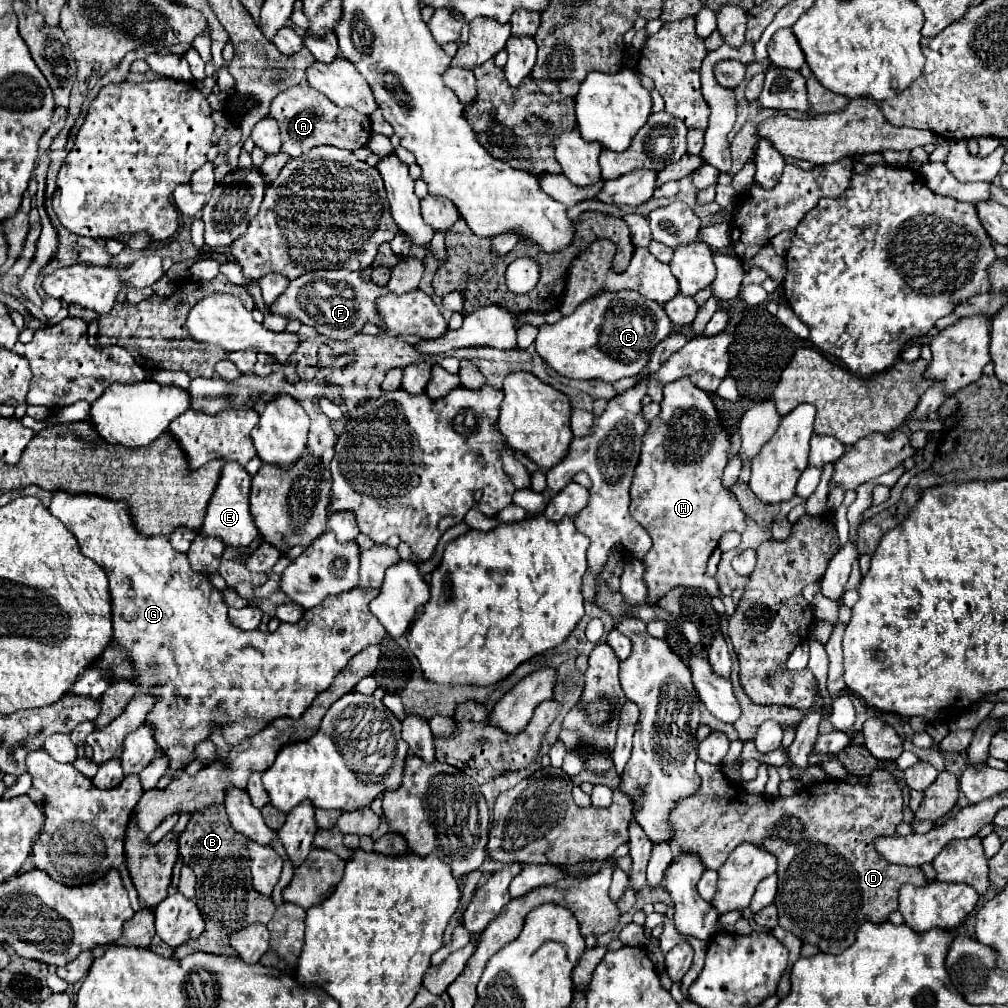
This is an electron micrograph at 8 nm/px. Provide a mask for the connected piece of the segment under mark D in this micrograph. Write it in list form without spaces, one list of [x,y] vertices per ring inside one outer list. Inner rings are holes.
[[[702,760],[696,762],[696,772],[702,778],[700,790],[692,798],[680,800],[670,814],[672,826],[676,828],[676,836],[670,842],[672,856],[676,858],[676,854],[698,854],[706,868],[718,870],[728,854],[744,842],[772,852],[772,856],[776,856],[778,860],[776,876],[780,892],[776,892],[774,898],[774,904],[778,908],[778,924],[796,934],[802,942],[820,946],[822,952],[844,952],[848,946],[852,946],[854,934],[862,922],[886,922],[890,912],[898,910],[898,890],[902,884],[910,882],[914,886],[924,886],[928,882],[920,868],[892,864],[874,848],[876,838],[898,836],[896,828],[902,822],[902,794],[898,782],[890,772],[874,770],[868,788],[850,786],[840,780],[826,780],[808,784],[794,796],[772,800],[764,794],[748,794],[740,786],[726,780],[724,772],[718,766],[704,764]]]

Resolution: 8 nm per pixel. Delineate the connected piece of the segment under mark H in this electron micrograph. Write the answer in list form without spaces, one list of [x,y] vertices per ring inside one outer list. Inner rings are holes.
[[[680,378],[664,386],[664,400],[660,406],[660,414],[650,422],[650,430],[644,436],[640,462],[636,466],[636,474],[630,488],[630,514],[648,530],[654,542],[652,550],[644,558],[644,582],[648,588],[648,604],[656,604],[664,594],[668,594],[676,586],[704,588],[714,596],[718,592],[718,582],[706,576],[706,562],[718,546],[718,540],[724,532],[744,532],[746,528],[746,516],[740,510],[736,496],[724,490],[720,482],[728,460],[726,452],[730,448],[730,436],[720,426],[720,418],[710,396],[704,390],[696,388],[690,382],[690,378]]]

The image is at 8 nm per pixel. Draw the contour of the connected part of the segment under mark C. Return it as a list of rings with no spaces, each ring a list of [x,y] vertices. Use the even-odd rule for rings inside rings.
[[[604,292],[580,304],[554,326],[540,326],[536,338],[538,356],[560,376],[572,380],[616,382],[640,374],[652,350],[670,334],[672,322],[664,308],[638,292]]]

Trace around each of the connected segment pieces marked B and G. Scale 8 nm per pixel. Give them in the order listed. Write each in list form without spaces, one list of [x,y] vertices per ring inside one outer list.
[[[210,806],[200,814],[192,814],[186,832],[180,836],[180,856],[198,878],[196,906],[206,918],[206,930],[196,940],[180,944],[174,958],[180,960],[194,952],[236,957],[230,946],[230,936],[250,924],[268,924],[276,912],[272,898],[264,898],[252,888],[244,836],[232,830],[228,816],[222,814],[222,806]]]
[[[58,492],[48,508],[78,540],[80,552],[94,560],[108,576],[112,600],[112,642],[126,650],[132,664],[132,680],[140,690],[160,688],[164,704],[156,704],[148,712],[144,724],[152,726],[158,750],[168,758],[164,776],[186,768],[196,756],[196,746],[210,738],[214,726],[228,726],[240,720],[260,720],[270,724],[276,718],[300,718],[312,700],[324,692],[334,676],[348,664],[352,656],[370,644],[380,644],[386,636],[384,626],[368,610],[368,604],[380,588],[352,588],[338,596],[328,596],[320,606],[306,610],[296,624],[280,624],[276,632],[250,630],[244,632],[230,624],[226,602],[204,574],[190,568],[186,554],[176,552],[166,536],[144,538],[136,532],[124,502],[114,502],[94,494],[72,496]]]

